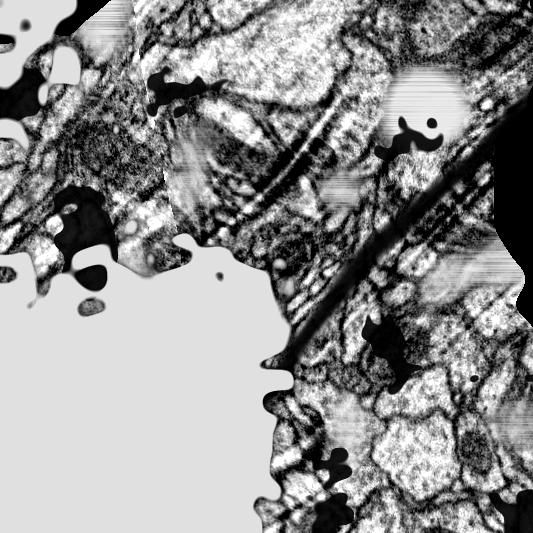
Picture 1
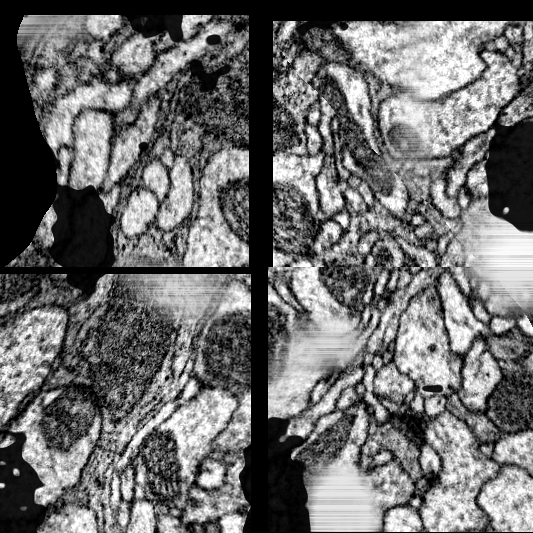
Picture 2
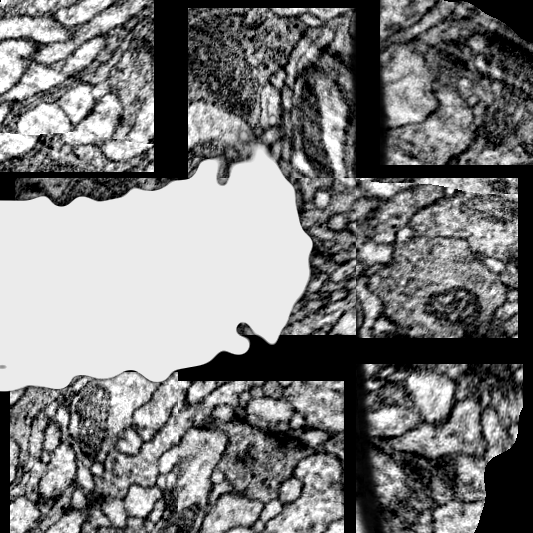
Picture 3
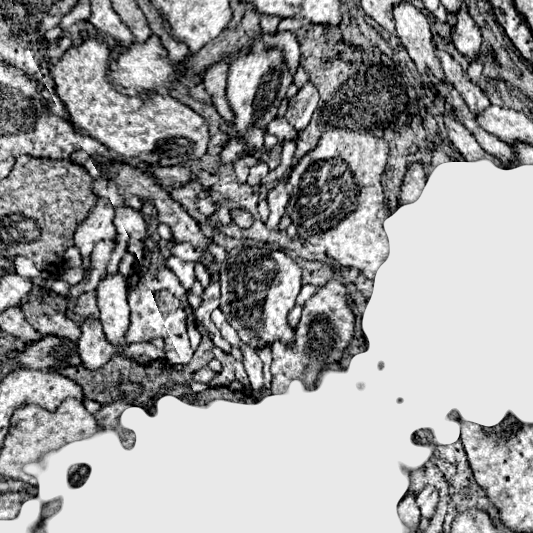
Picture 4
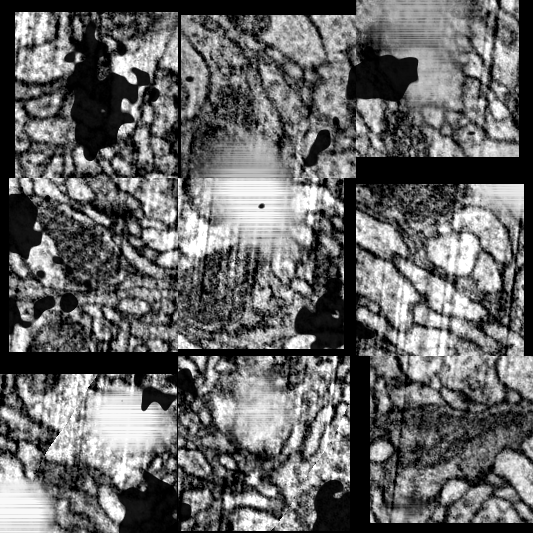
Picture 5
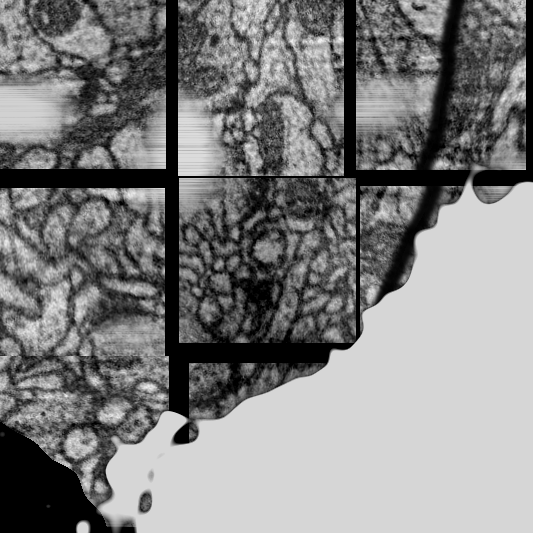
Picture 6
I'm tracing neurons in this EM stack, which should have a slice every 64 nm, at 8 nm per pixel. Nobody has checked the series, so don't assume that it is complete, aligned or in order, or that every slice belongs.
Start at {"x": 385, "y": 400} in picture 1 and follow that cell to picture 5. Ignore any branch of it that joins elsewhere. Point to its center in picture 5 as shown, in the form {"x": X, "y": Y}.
{"x": 57, "y": 58}

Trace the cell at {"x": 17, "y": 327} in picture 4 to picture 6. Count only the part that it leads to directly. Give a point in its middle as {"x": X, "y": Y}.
{"x": 53, "y": 234}

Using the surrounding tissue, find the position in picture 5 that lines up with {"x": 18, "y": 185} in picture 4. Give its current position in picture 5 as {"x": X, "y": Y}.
{"x": 304, "y": 412}

